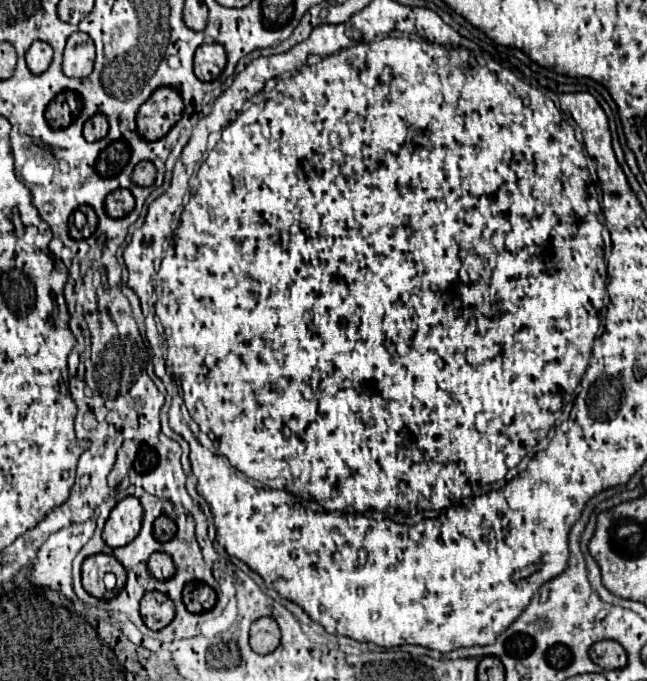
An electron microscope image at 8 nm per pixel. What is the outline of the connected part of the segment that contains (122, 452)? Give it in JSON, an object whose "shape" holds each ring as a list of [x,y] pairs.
{"shape":[[[126,440],[123,442],[117,452],[116,462],[107,477],[108,484],[111,488],[117,488],[130,469],[132,469],[132,464],[137,453],[138,445],[134,441]]]}

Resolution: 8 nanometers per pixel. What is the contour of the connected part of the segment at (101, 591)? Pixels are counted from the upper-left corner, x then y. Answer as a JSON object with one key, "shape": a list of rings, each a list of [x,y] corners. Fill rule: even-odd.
{"shape":[[[96,554],[96,556],[90,556],[90,558],[84,560],[82,584],[84,584],[84,590],[90,596],[100,598],[100,600],[110,600],[110,598],[114,598],[124,588],[124,584],[126,584],[126,570],[124,570],[124,566],[114,556]],[[106,572],[114,572],[118,576],[118,584],[116,584],[114,592],[108,592],[104,588],[102,578],[104,578]]]}

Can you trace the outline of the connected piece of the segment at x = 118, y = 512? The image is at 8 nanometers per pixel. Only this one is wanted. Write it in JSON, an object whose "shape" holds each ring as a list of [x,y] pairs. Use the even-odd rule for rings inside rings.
{"shape":[[[128,496],[124,500],[120,500],[116,504],[116,508],[110,512],[110,518],[106,520],[102,538],[108,546],[118,548],[124,544],[130,544],[138,532],[140,532],[140,524],[142,524],[142,504],[138,498]]]}

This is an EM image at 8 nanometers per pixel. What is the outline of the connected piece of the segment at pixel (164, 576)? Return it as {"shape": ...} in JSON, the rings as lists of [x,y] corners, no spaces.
{"shape":[[[154,552],[154,554],[150,556],[150,560],[148,560],[148,570],[150,570],[150,574],[152,574],[156,580],[164,582],[164,580],[170,580],[170,578],[174,576],[176,566],[174,566],[174,562],[172,562],[172,558],[170,558],[168,554],[164,554],[164,552]]]}

